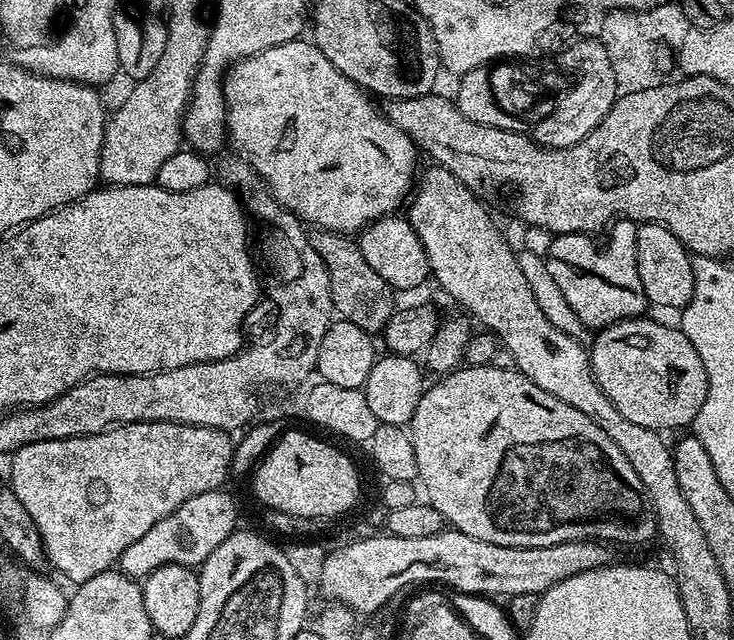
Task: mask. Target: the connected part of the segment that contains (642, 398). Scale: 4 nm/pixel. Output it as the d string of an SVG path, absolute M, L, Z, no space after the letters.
M633 318L620 320L609 328L601 328L595 333L596 341L590 344L592 373L598 386L614 402L618 414L630 418L630 422L638 422L638 426L646 426L657 430L664 428L684 428L691 425L692 420L702 410L702 402L706 402L708 379L706 366L702 366L702 358L698 358L698 350L690 346L690 338L680 331L679 327L659 324L649 318Z

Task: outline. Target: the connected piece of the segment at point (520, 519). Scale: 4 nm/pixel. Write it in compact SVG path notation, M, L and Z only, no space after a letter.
M474 364L461 366L454 372L439 377L436 385L425 387L422 398L418 402L418 410L414 410L410 435L414 442L414 458L418 458L419 487L426 495L427 503L442 514L445 525L451 526L462 534L470 534L470 538L478 538L482 542L490 542L498 546L554 546L558 542L571 540L594 540L615 544L648 544L657 539L656 517L648 502L648 495L644 492L642 478L634 474L634 466L630 466L626 454L618 450L614 438L602 430L602 426L595 424L582 410L562 402L562 398L554 398L554 394L546 394L542 386L534 386L530 378L526 378L515 367L495 368L493 364Z

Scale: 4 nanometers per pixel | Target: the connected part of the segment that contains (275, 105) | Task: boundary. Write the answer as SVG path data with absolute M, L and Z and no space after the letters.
M297 38L282 46L262 50L258 54L248 56L245 60L237 60L229 67L224 77L226 132L231 139L233 136L240 143L241 150L245 152L241 153L251 164L252 169L263 178L277 202L283 208L294 213L305 225L325 228L331 232L359 234L375 220L380 220L383 216L393 215L399 209L396 207L400 203L403 205L409 199L418 180L418 167L416 168L418 149L415 142L402 130L398 130L398 126L394 126L394 122L384 115L378 107L377 101L369 93L357 86L350 78L346 78L346 74L339 72L334 66L334 62L330 62L330 58L326 58L326 54L322 54L322 50L318 50L315 43L305 40L304 38Z

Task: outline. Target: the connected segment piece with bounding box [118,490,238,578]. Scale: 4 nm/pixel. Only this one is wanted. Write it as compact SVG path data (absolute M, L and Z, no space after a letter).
M228 490L194 494L186 498L186 502L182 502L174 514L162 518L162 522L154 522L154 526L150 526L150 530L146 530L146 534L134 542L134 546L126 546L118 561L119 571L133 578L143 578L158 570L158 566L167 564L199 566L237 528L236 504Z

